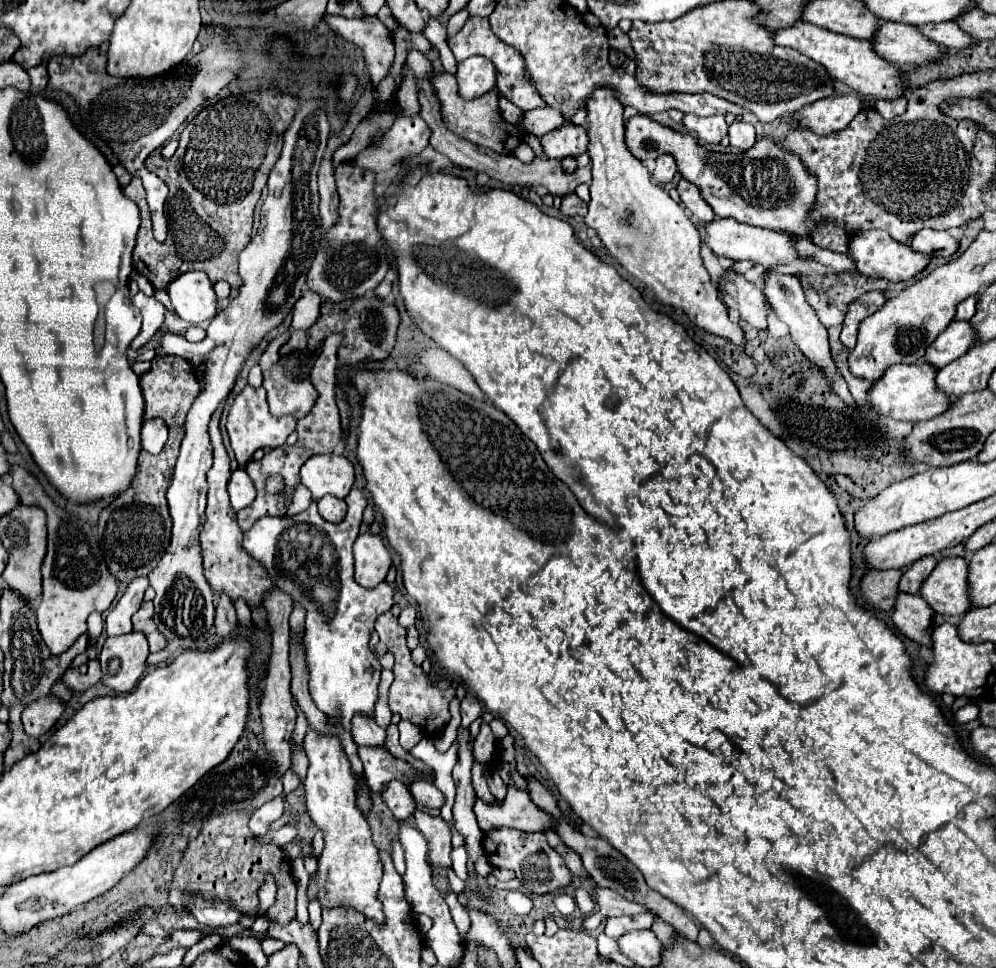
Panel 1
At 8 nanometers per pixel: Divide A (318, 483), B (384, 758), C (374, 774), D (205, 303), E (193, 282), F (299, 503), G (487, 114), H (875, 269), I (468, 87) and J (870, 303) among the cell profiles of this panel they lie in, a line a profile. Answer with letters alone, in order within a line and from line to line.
A
B C
D E
F
G
H
I
J

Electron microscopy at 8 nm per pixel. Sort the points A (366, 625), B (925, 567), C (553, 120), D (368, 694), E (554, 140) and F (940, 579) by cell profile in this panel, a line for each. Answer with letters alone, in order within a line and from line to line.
A D
B
C
E
F

